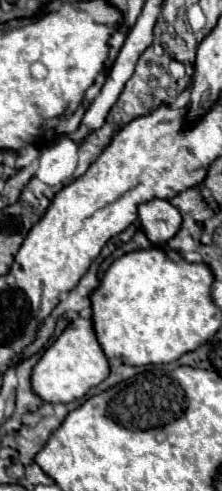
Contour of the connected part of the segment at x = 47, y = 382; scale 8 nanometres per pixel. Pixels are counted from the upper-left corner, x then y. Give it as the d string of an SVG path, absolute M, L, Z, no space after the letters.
M74 320L60 338L42 354L40 362L34 366L34 392L44 402L74 402L82 398L90 388L98 386L110 374L110 364L102 346L98 344L92 320Z

